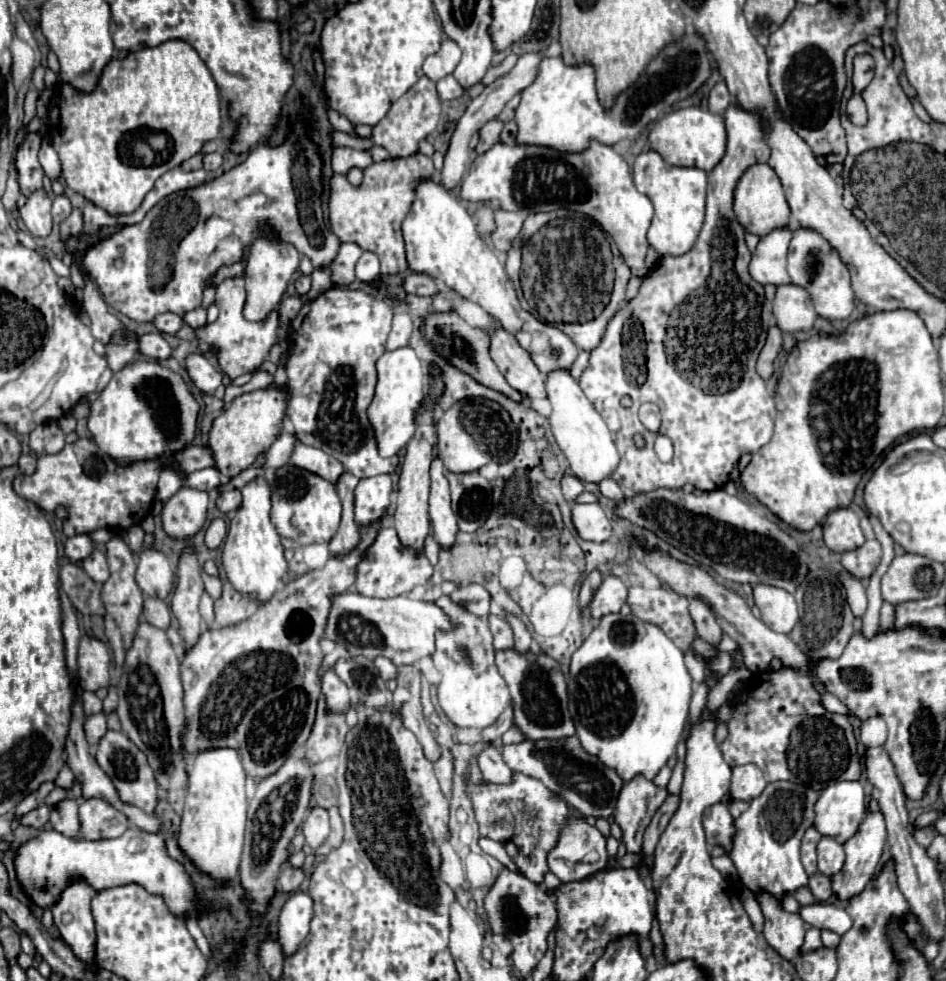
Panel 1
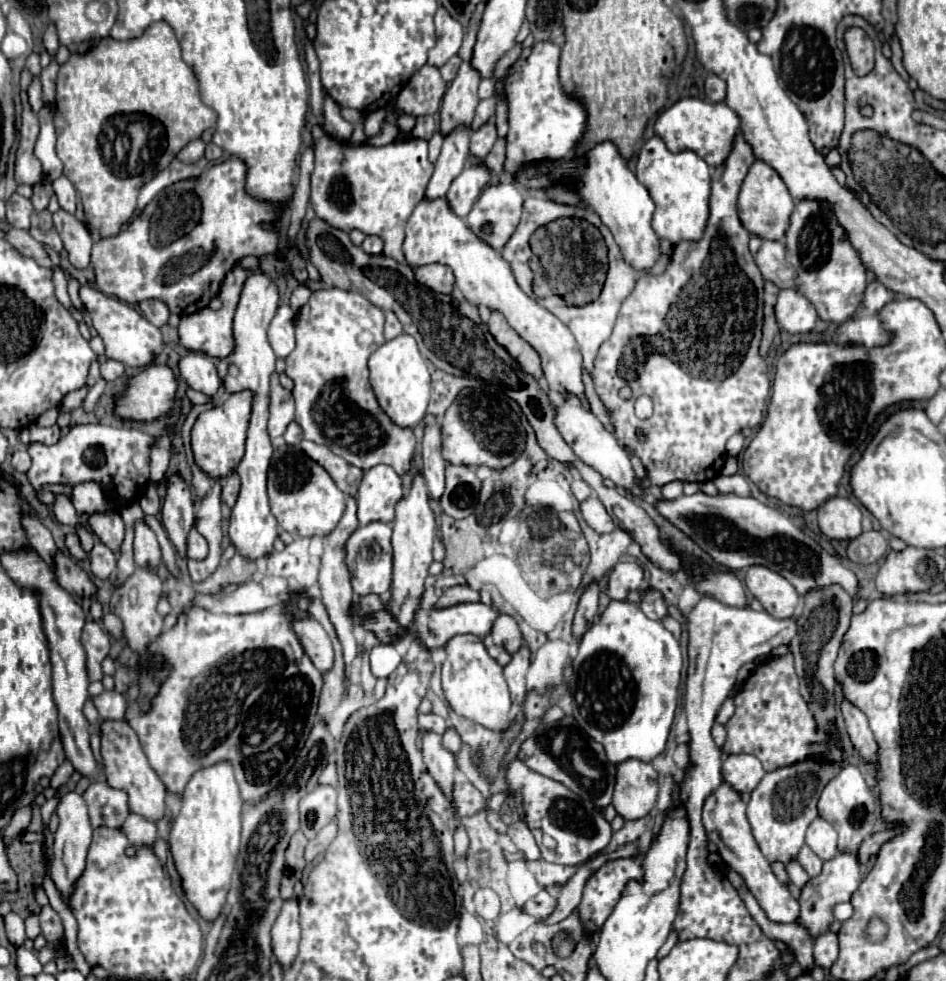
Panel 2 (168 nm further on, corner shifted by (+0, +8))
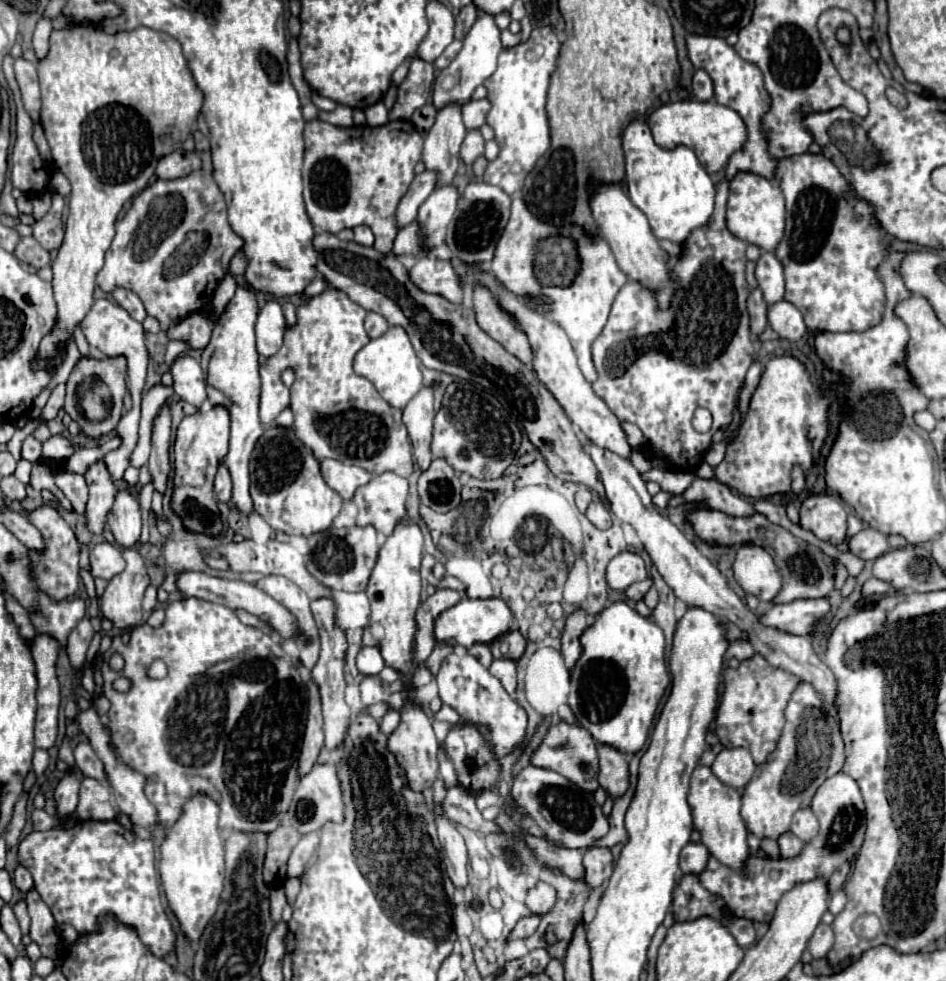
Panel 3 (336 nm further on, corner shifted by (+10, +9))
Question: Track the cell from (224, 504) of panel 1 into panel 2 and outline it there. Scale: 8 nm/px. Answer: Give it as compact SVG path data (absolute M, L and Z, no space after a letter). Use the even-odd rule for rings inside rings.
M233 471L233 473L227 477L227 481L225 481L221 499L223 499L229 507L233 507L235 501L237 501L237 495L239 495L239 475Z

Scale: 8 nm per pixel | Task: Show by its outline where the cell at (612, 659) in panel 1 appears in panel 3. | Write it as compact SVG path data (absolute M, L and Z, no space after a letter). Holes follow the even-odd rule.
M613 602L597 614L597 620L581 634L579 640L583 652L571 670L571 690L567 698L567 704L577 718L577 726L585 728L597 744L607 744L627 754L639 752L647 742L653 716L659 708L665 688L669 686L663 630L655 622L643 618L627 602Z

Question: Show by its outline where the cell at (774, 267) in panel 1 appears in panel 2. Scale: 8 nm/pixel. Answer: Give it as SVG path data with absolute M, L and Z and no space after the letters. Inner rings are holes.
M763 241L755 263L765 281L773 281L779 289L795 287L795 267L785 259L783 241Z

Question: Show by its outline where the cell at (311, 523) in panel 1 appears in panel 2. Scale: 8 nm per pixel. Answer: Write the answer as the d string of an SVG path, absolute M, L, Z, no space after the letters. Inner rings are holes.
M279 445L279 449L273 451L267 477L267 495L271 513L275 515L279 527L295 537L331 533L345 511L345 493L333 483L329 473L317 461L293 445Z

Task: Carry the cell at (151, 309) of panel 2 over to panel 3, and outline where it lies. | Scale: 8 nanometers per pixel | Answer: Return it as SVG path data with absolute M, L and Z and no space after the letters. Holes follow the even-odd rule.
M117 288L113 290L113 298L117 304L121 304L121 308L125 308L137 322L143 322L147 318L147 312L145 312L145 306L143 306L143 300L129 292L129 290L123 290L123 288Z

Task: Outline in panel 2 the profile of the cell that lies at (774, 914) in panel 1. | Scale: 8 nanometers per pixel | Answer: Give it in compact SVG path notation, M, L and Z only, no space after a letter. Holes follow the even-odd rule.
M723 781L723 785L719 785L719 789L715 789L715 793L711 793L711 797L707 797L707 801L703 805L705 835L709 841L713 841L717 845L717 853L729 865L729 869L737 871L743 877L745 885L755 895L761 909L765 909L769 919L779 921L779 923L793 923L799 917L799 903L791 897L791 893L773 875L769 861L763 857L763 853L751 833L751 825L745 817L745 807L747 805L743 803L741 795L735 789L731 789L731 785L727 785L727 781Z

